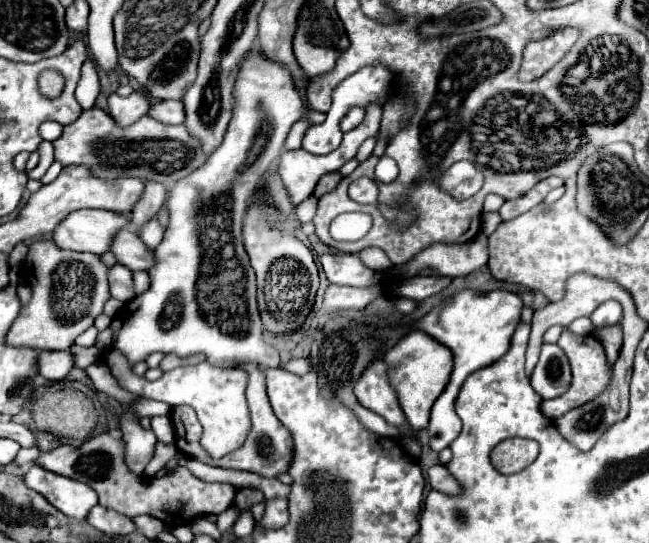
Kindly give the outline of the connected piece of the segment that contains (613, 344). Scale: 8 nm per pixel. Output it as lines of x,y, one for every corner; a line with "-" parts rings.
609,325
609,327
599,327
593,331
593,335
601,341
603,349
605,349
605,355
607,355
607,361
609,365
613,365
619,357
619,349
623,345
623,333
621,333
621,325

